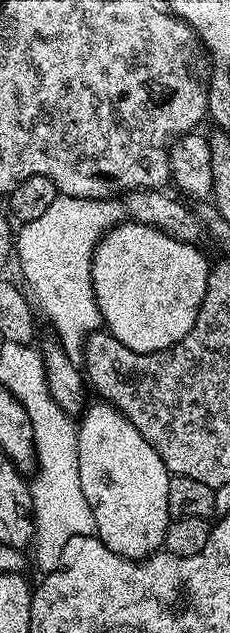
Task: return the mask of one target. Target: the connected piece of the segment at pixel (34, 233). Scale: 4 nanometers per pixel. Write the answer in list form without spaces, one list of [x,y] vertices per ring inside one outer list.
[[[59,194],[56,200],[53,200],[51,205],[48,206],[47,211],[44,211],[43,215],[32,221],[25,222],[19,229],[21,229],[19,235],[16,235],[16,249],[24,255],[26,261],[26,269],[24,271],[25,277],[32,283],[33,289],[30,290],[33,302],[37,307],[37,310],[48,319],[49,323],[52,324],[53,329],[56,331],[58,337],[57,342],[60,344],[66,354],[71,359],[76,359],[81,356],[83,345],[85,344],[86,338],[93,332],[97,332],[101,328],[101,317],[99,315],[99,307],[95,301],[94,285],[91,283],[91,259],[94,257],[94,249],[100,242],[102,235],[109,229],[113,229],[115,225],[122,224],[127,218],[128,212],[125,207],[125,202],[119,198],[79,198],[72,196],[64,196]]]

